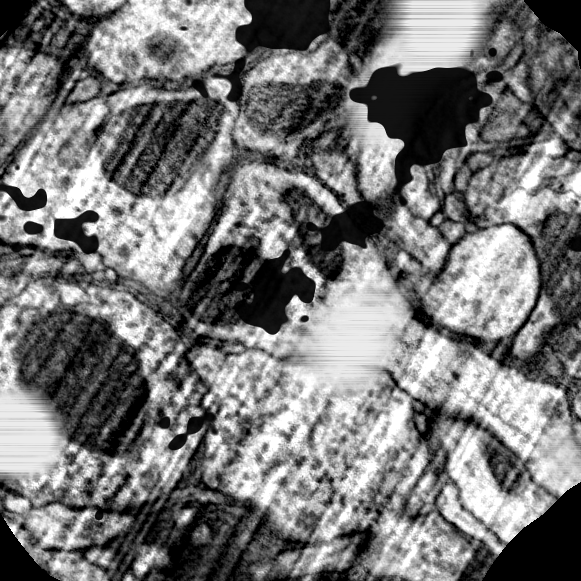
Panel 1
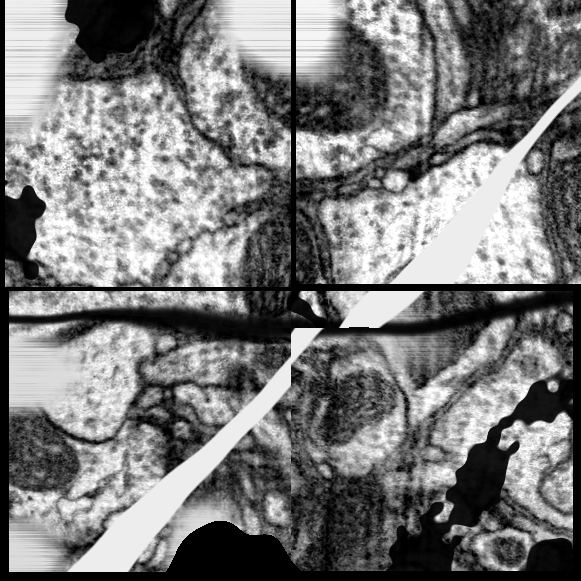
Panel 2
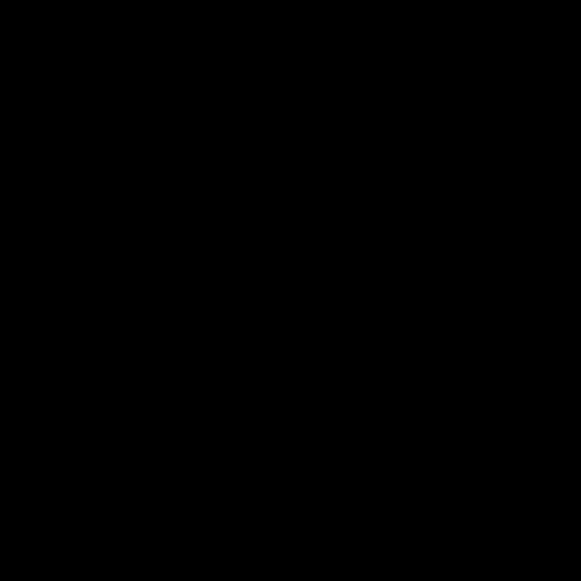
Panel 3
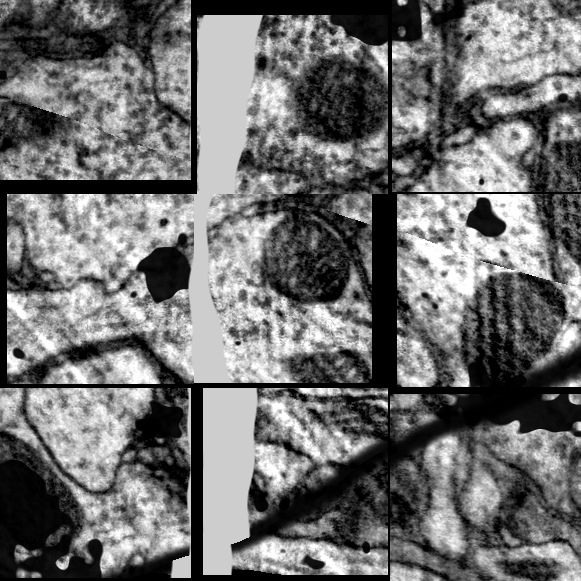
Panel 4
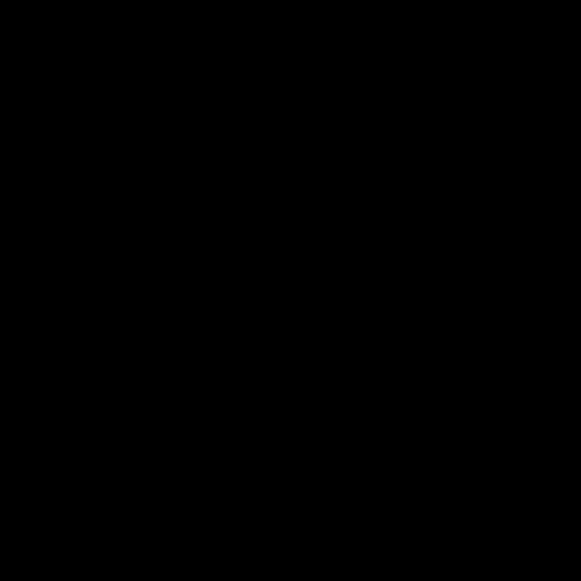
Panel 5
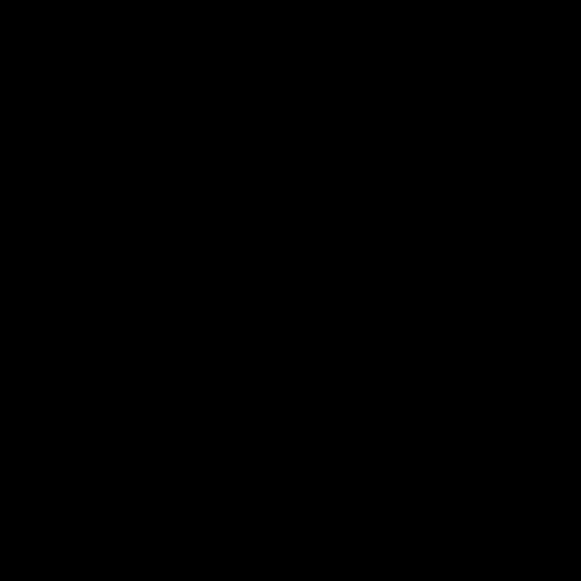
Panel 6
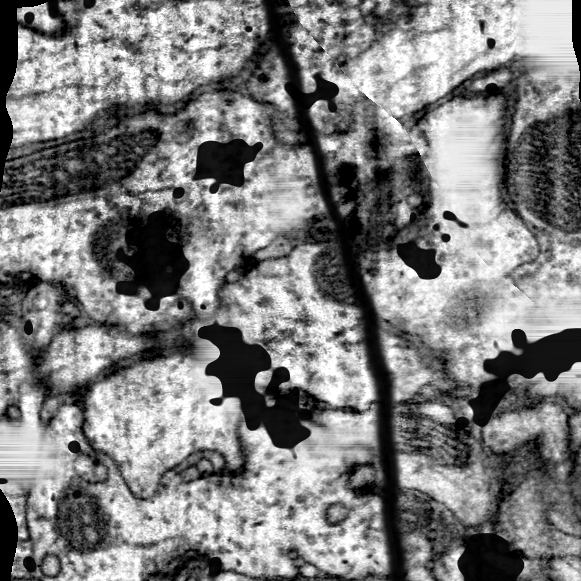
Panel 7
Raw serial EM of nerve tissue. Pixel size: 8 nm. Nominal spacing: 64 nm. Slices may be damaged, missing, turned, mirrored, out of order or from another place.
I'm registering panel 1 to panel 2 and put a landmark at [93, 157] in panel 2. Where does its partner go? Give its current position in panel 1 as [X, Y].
[305, 470]

